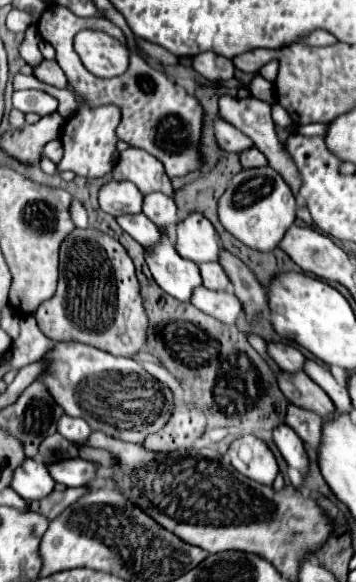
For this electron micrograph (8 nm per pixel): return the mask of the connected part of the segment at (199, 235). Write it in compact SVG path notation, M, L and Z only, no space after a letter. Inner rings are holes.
M189 213L177 225L175 249L181 257L195 263L217 261L219 243L215 239L215 229L211 221L205 219L201 213Z

